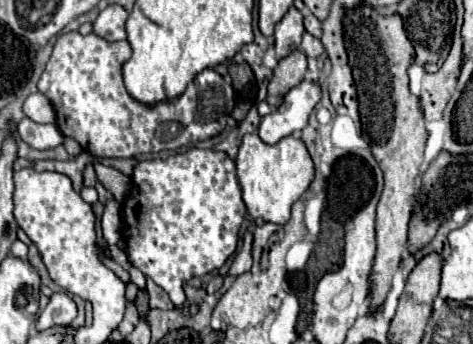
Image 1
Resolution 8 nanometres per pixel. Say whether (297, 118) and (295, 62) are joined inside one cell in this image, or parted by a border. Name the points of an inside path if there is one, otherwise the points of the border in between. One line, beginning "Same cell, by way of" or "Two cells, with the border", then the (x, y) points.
Two cells, with the border (273, 108), (279, 107), (284, 102), (286, 93), (304, 80)

